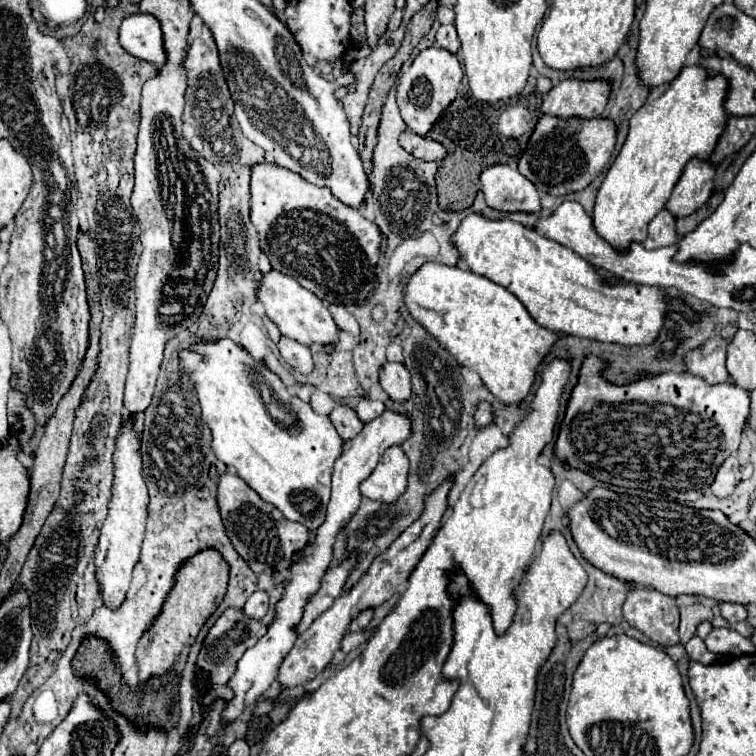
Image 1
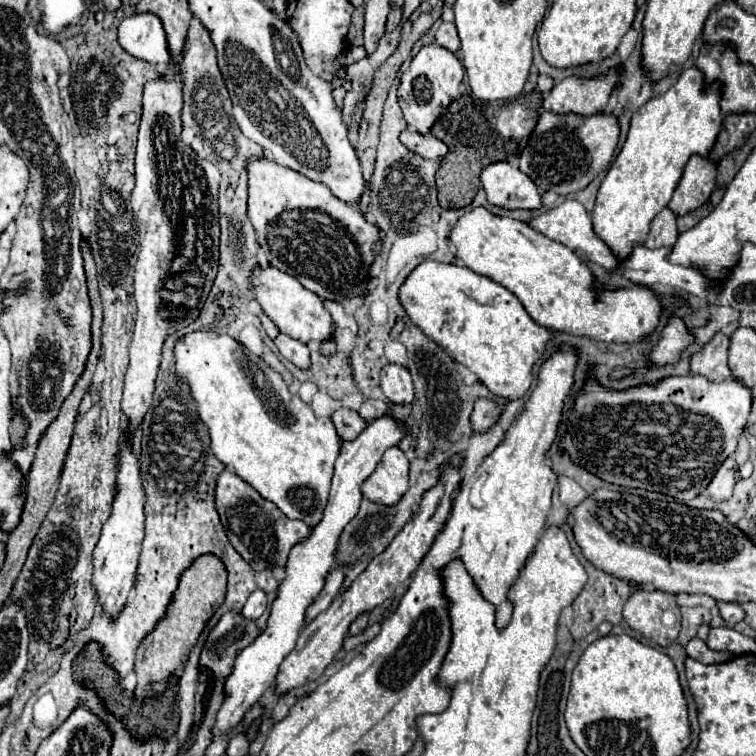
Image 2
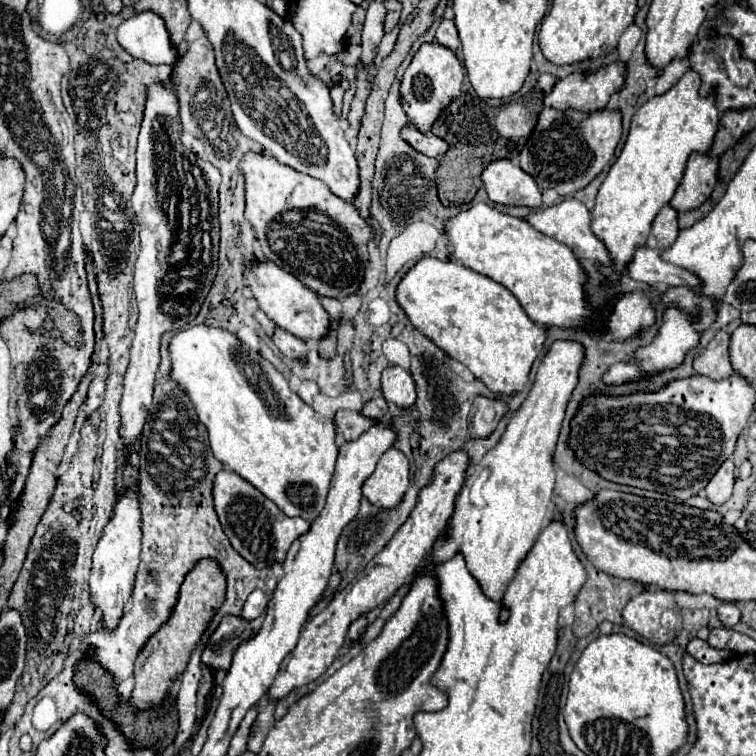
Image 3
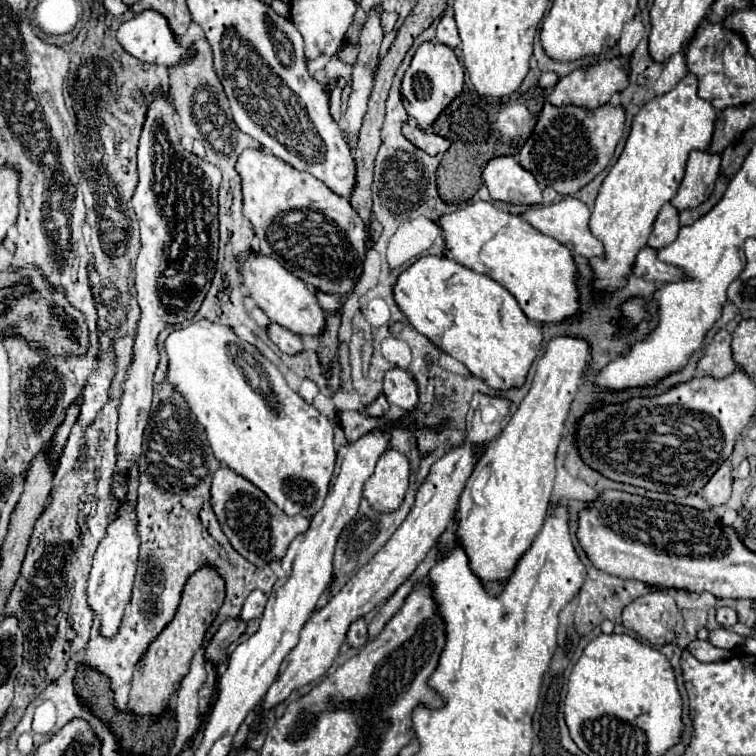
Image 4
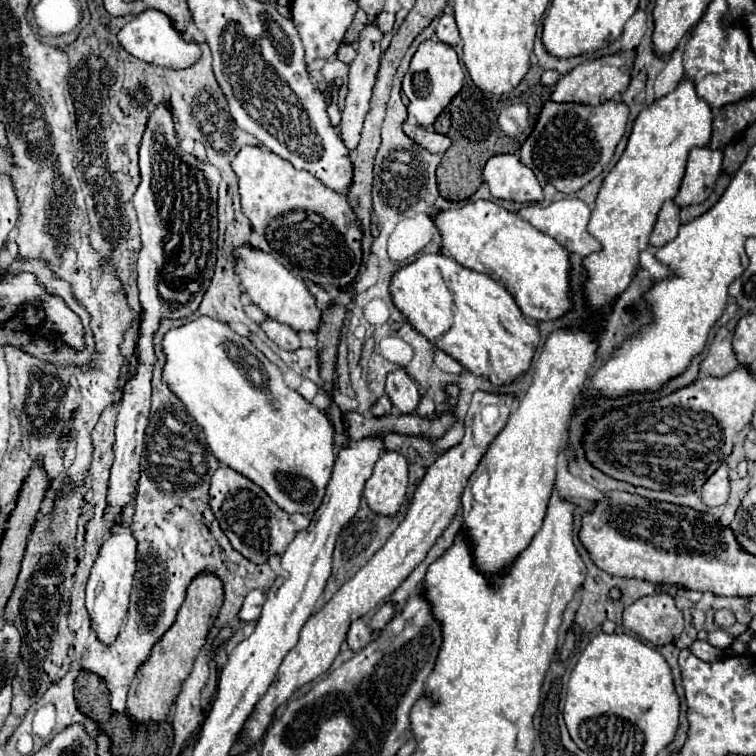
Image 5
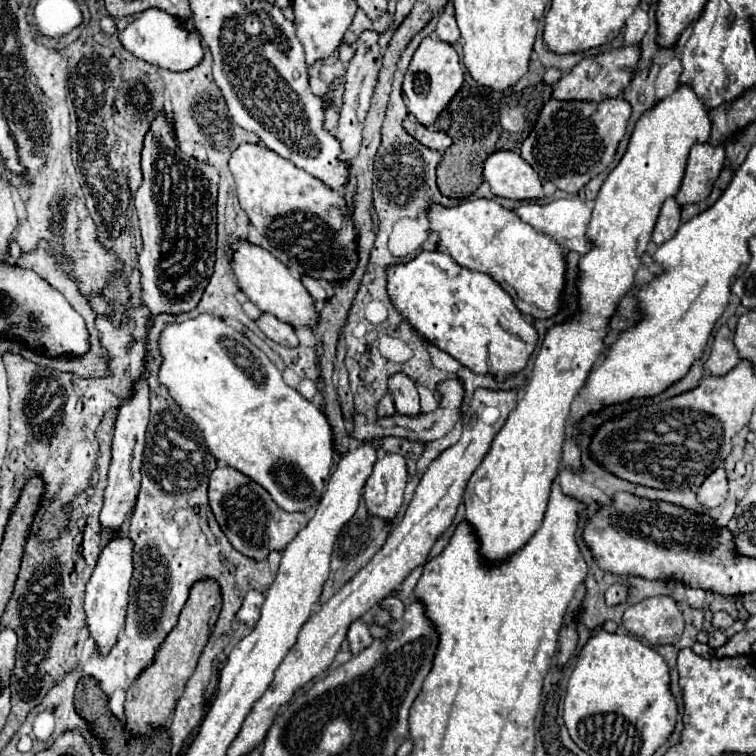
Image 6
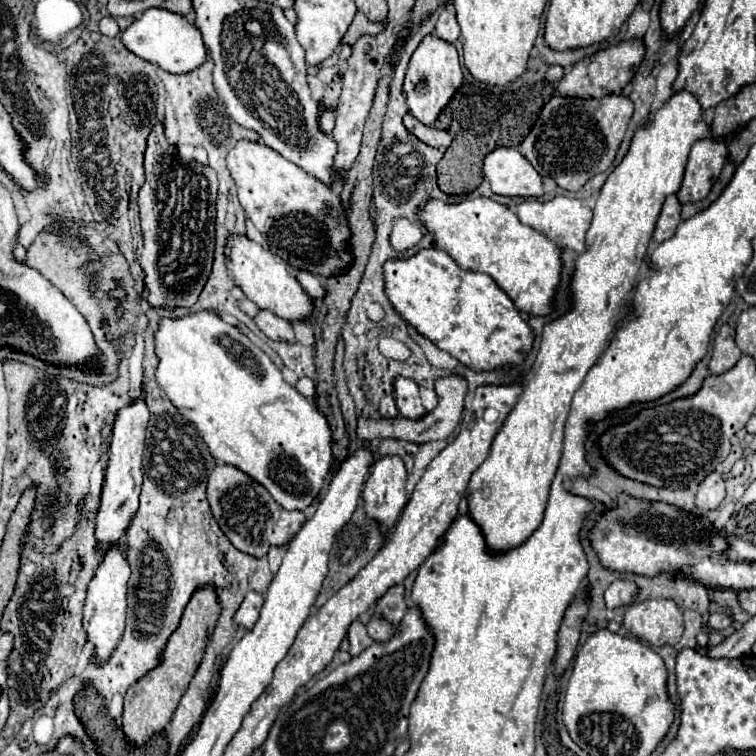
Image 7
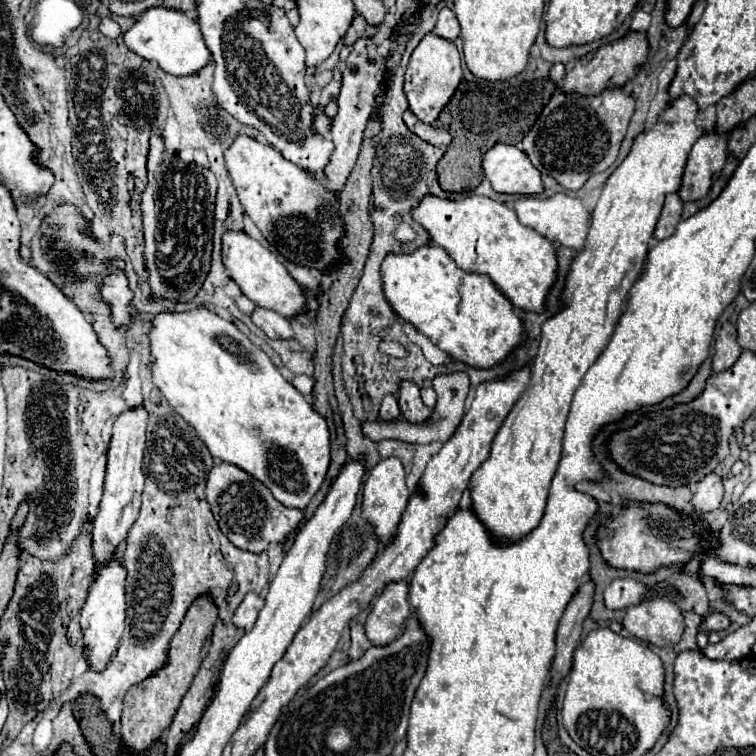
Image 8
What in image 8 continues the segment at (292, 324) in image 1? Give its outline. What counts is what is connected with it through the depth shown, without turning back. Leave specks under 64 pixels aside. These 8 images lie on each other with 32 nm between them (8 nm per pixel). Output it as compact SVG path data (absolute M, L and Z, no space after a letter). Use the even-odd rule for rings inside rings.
M226 232L222 244L222 258L228 276L240 286L246 298L250 298L256 306L274 310L276 314L292 320L300 308L304 308L304 296L300 296L300 284L290 276L286 266L260 242L252 240L244 232Z

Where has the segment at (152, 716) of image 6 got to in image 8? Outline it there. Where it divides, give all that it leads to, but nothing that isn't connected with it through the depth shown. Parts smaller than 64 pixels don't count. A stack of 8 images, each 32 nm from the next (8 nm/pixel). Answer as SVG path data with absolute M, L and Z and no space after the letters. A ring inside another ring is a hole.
M198 596L184 620L182 626L178 628L176 636L170 642L168 648L168 664L164 664L164 668L160 668L160 672L154 672L152 676L148 676L148 680L140 682L138 686L132 686L126 696L124 696L124 710L122 710L122 744L130 750L130 752L140 752L146 750L152 740L160 738L162 732L170 726L180 700L184 698L184 694L188 692L208 648L210 648L210 638L212 638L212 628L218 616L218 608L216 604L212 604L212 596Z

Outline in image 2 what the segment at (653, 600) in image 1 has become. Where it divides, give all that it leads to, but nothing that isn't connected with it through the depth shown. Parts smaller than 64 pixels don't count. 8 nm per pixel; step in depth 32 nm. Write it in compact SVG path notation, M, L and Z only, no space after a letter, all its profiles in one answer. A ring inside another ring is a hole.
M638 588L624 604L624 620L658 646L670 646L678 640L680 608L672 594Z

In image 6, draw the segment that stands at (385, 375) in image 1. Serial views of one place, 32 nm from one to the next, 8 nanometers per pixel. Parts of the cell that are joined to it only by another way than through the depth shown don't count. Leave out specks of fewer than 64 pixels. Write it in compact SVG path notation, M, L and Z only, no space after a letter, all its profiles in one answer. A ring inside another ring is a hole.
M396 372L388 378L388 392L394 400L394 406L400 414L406 416L416 416L420 410L420 398L418 398L418 390L416 390L416 382L410 380L406 374Z

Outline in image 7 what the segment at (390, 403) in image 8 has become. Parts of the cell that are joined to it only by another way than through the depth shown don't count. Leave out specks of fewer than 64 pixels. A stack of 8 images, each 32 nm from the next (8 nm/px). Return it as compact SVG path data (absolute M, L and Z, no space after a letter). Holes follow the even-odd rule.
M384 396L384 398L380 400L380 408L378 408L378 412L380 412L382 418L394 418L394 416L398 416L394 398L392 398L392 396Z

